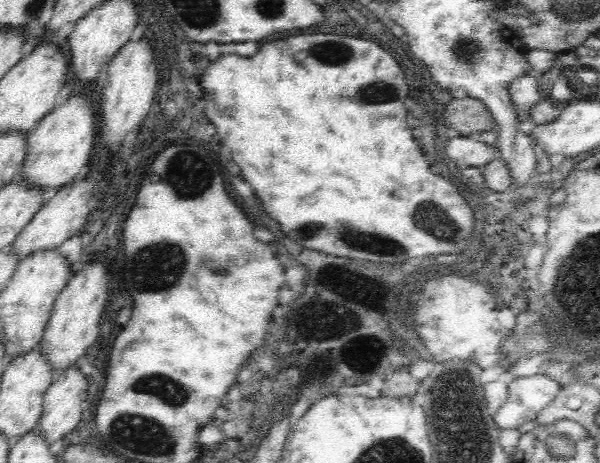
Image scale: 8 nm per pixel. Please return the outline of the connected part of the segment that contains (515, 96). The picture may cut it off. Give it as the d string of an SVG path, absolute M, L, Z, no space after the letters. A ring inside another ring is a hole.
M530 68L522 75L515 77L509 85L509 98L516 112L517 127L527 133L535 126L535 123L530 120L529 111L541 99L538 92L537 75L538 73Z

